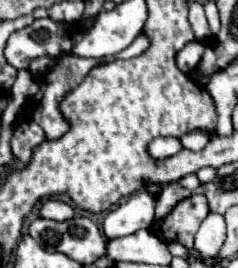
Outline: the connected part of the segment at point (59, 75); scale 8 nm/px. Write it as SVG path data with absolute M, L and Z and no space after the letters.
M63 55L53 69L49 69L45 75L41 75L41 89L39 93L33 97L33 121L39 123L47 135L49 141L53 139L59 139L61 135L65 135L69 131L69 121L65 119L65 115L61 113L61 101L65 99L67 93L71 93L79 83L81 79L85 79L85 75L95 67L99 65L103 59L85 59L85 57L75 57L75 55Z

